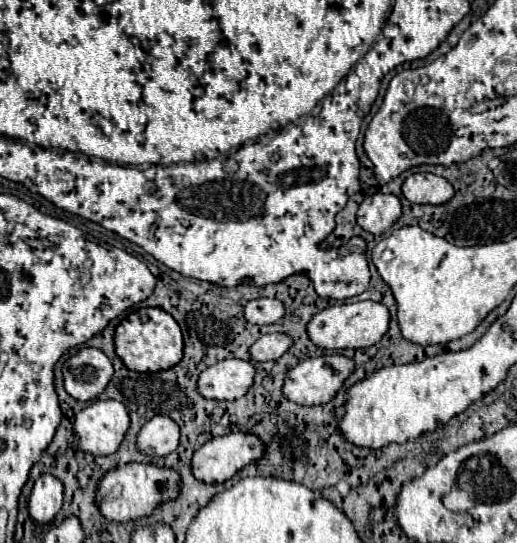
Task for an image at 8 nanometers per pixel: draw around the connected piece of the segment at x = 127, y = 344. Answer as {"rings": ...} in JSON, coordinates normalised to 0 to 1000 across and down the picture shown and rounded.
{"rings":[[[269,569],[250,576],[222,610],[222,646],[234,665],[269,687],[300,687],[331,680],[354,657],[354,617],[342,591],[315,569]]]}

